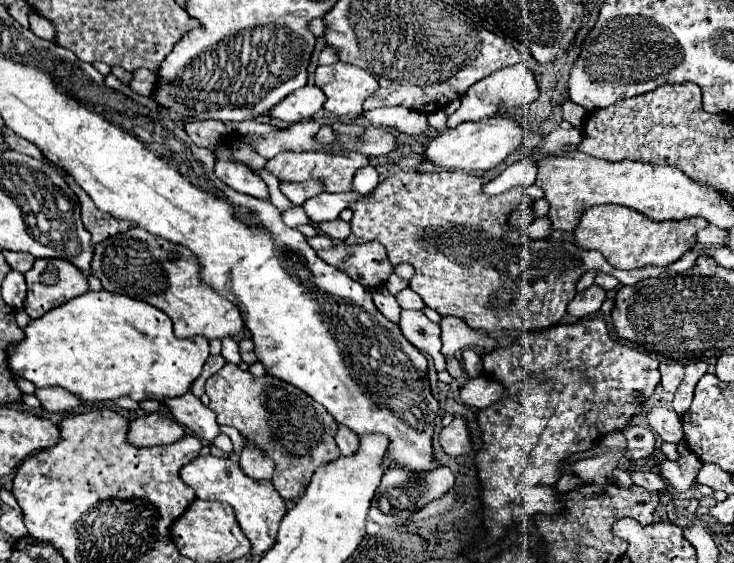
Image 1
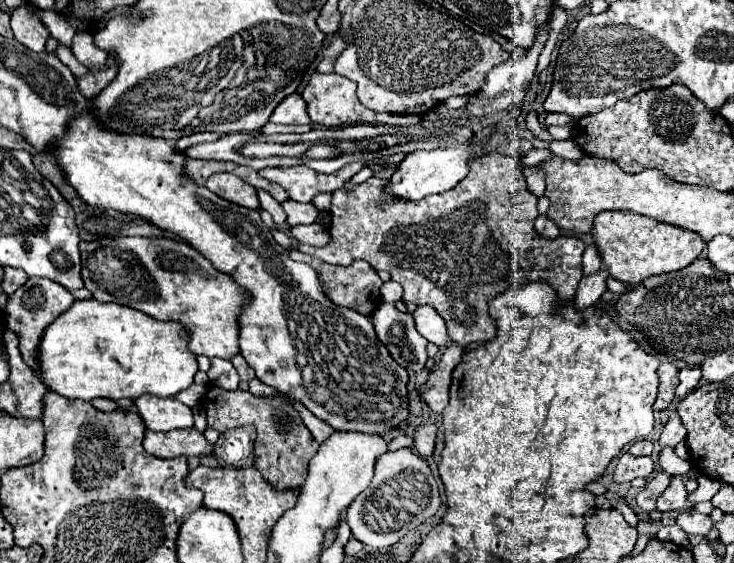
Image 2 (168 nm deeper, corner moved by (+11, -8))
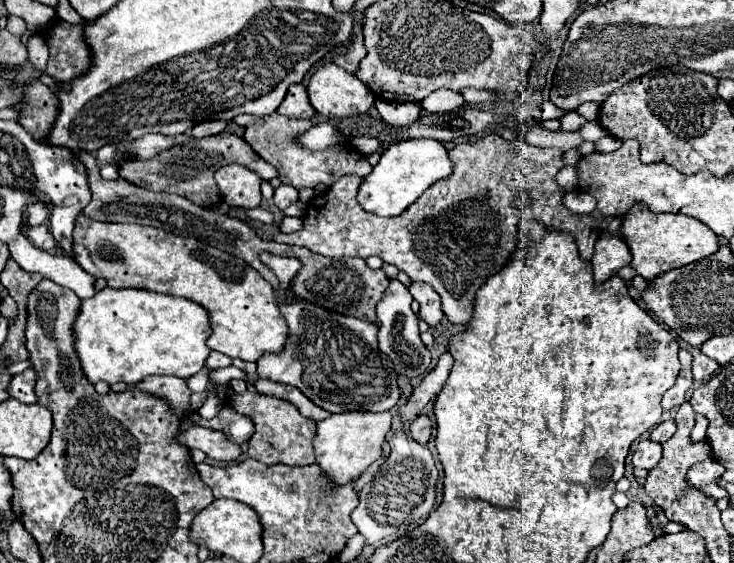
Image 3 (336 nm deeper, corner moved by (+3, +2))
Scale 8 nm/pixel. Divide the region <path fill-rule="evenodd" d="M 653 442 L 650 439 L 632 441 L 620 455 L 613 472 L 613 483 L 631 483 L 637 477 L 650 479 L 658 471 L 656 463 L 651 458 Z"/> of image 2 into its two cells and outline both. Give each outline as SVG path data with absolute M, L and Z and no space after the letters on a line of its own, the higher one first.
M637 439L632 441L626 448L625 451L629 453L629 455L633 456L652 456L653 452L653 442L650 439Z
M623 450L618 455L617 466L613 472L613 483L631 483L637 477L650 479L658 471L656 463L649 456L633 456Z

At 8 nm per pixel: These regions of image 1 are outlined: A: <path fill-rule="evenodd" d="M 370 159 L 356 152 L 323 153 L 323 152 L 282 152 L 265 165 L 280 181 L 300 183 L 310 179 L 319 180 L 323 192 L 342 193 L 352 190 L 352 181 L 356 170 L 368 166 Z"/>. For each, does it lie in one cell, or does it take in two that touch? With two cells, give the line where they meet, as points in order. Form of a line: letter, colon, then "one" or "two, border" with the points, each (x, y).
A: one

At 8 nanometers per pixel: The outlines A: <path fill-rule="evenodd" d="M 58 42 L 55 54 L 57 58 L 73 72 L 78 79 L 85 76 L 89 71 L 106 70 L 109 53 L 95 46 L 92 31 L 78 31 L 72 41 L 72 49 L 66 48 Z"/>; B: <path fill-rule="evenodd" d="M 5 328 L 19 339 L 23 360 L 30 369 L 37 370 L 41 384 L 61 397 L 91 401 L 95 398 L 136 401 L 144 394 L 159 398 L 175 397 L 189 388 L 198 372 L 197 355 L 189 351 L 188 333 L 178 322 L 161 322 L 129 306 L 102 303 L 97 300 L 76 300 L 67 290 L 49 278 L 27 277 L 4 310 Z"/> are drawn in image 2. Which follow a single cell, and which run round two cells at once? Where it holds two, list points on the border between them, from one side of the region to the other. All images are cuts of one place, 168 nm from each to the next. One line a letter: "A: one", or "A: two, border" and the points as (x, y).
A: two, border (72, 49), (74, 57), (89, 70)
B: two, border (75, 299), (40, 335), (34, 351), (36, 367)

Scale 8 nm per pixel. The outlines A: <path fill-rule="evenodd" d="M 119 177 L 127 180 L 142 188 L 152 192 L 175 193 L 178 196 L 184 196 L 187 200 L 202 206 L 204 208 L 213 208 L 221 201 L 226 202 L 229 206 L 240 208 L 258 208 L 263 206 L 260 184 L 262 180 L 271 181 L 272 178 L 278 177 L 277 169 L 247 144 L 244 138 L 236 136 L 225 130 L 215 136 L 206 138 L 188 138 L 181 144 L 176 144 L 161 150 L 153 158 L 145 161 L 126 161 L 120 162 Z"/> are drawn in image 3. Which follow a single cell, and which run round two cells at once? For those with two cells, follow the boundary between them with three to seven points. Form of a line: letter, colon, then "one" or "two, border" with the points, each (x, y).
A: two, border (262, 179), (252, 169), (240, 163), (223, 165), (214, 175), (222, 200)

